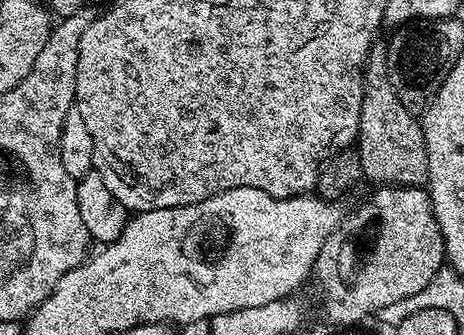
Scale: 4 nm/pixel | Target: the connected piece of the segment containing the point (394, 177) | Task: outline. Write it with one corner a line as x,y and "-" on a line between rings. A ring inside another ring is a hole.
374,42
365,62
363,105
359,113
359,129
355,150
362,162
362,173
373,185
387,187
425,187
429,177
427,145
418,116
399,101
399,93
391,89
387,77
386,44

